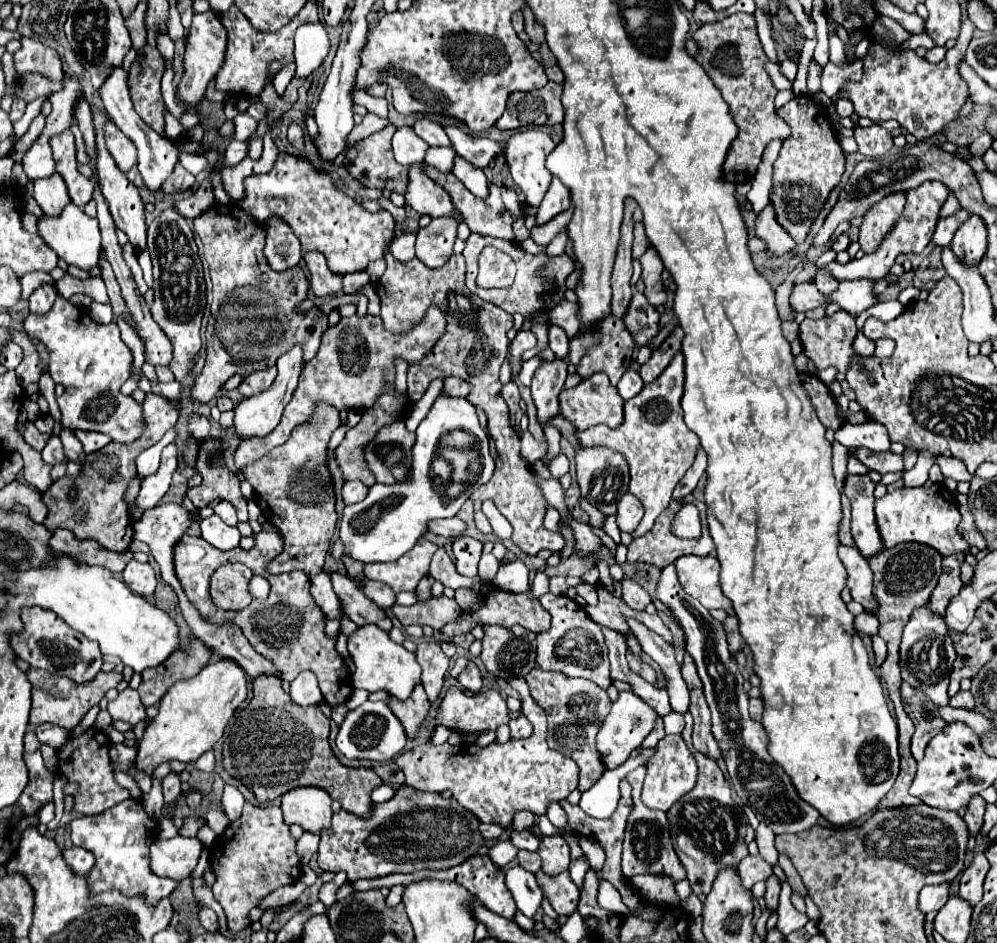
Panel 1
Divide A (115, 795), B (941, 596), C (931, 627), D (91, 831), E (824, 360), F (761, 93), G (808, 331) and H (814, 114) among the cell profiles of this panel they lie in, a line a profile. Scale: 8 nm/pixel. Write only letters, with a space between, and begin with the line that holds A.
A
B
C
D
E G
F
H

